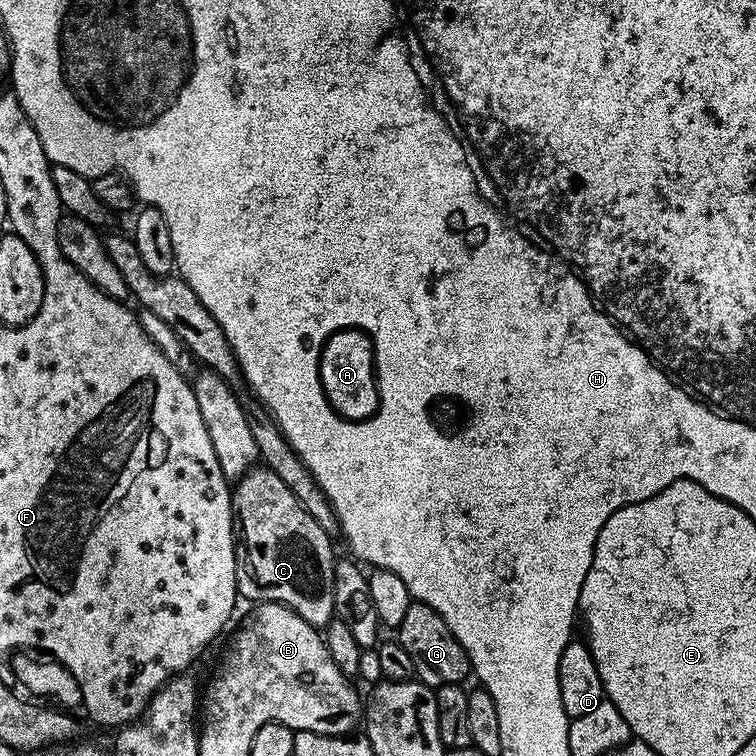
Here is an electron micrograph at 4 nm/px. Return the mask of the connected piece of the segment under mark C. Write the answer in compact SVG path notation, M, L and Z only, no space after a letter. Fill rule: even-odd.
M257 466L250 469L242 479L235 481L232 488L232 511L235 519L238 521L238 540L242 547L238 552L238 567L236 570L236 590L241 597L244 596L251 602L263 602L265 604L284 604L288 608L294 609L301 618L306 622L310 622L317 630L323 629L334 620L335 606L335 566L338 563L338 557L332 553L333 537L326 534L326 530L322 530L322 526L318 526L318 522L314 522L314 518L310 518L310 514L306 514L306 510L302 506L302 502L298 502L298 498L294 498L294 494L290 494L290 486L286 486L286 482L282 482L282 478L278 478L278 474L271 472L269 468Z

